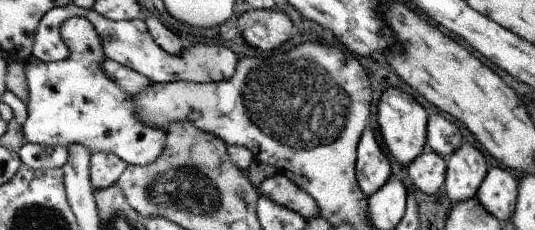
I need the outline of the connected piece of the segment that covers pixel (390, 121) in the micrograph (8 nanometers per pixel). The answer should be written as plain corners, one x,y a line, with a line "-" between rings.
389,88
379,102
377,110
377,122
381,138
389,150
389,154
401,164
407,167
427,147
427,123
428,114
425,108
407,92
401,92
397,88

